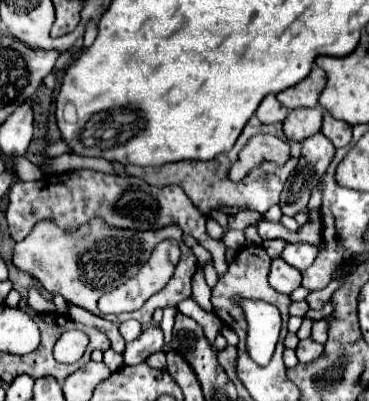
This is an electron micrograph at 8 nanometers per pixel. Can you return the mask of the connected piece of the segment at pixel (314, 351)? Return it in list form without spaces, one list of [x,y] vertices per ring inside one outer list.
[[[311,338],[301,340],[299,346],[297,346],[297,358],[299,358],[301,364],[313,362],[313,360],[317,360],[321,354],[323,354],[323,346],[317,344],[317,342],[313,342]]]

